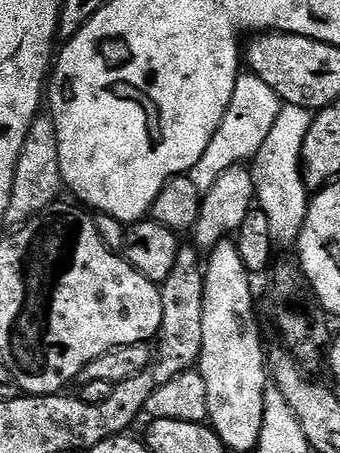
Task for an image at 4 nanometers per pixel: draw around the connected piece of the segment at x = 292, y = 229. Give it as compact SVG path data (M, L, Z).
M283 105L277 114L273 129L255 155L250 168L252 180L255 182L255 199L258 210L267 221L267 230L276 244L283 247L298 244L299 234L305 225L309 192L301 181L299 172L299 154L305 141L305 133L309 133L312 112L301 109L297 105Z

